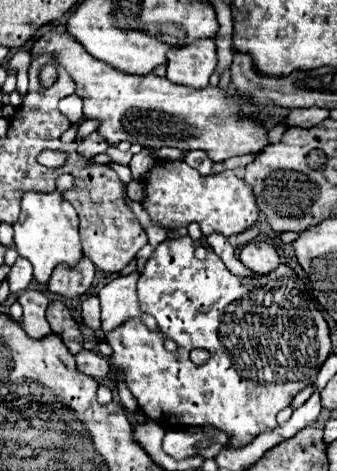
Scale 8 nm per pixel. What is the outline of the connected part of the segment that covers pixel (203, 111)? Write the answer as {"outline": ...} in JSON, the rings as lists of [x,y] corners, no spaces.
{"outline":[[[51,32],[38,38],[30,51],[32,58],[50,54],[54,60],[72,76],[76,82],[76,94],[84,100],[84,118],[98,120],[98,134],[106,136],[108,144],[118,144],[122,140],[130,144],[140,144],[144,148],[174,146],[184,152],[204,150],[214,162],[222,162],[232,156],[260,152],[268,144],[268,136],[262,126],[246,114],[238,120],[244,102],[236,92],[224,94],[218,86],[206,86],[202,90],[186,88],[174,84],[156,74],[134,76],[118,72],[100,60],[94,60],[82,44],[74,40],[68,32]]]}

